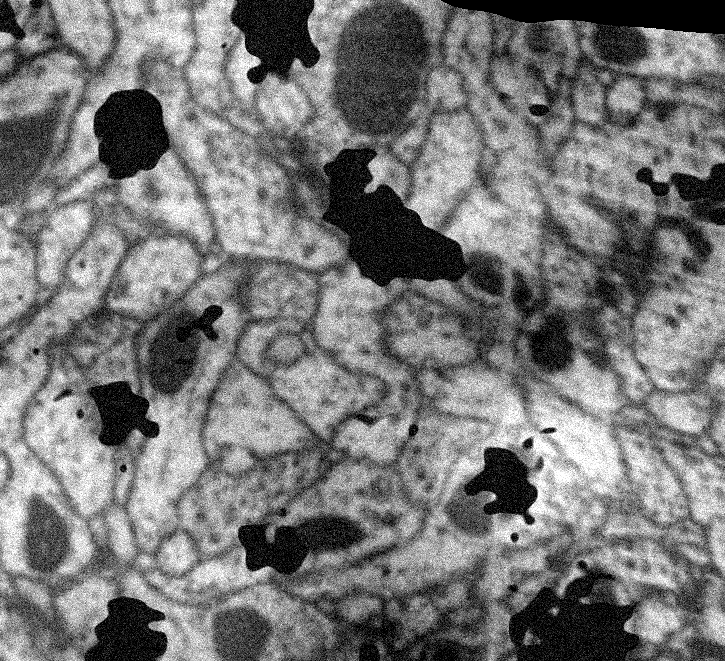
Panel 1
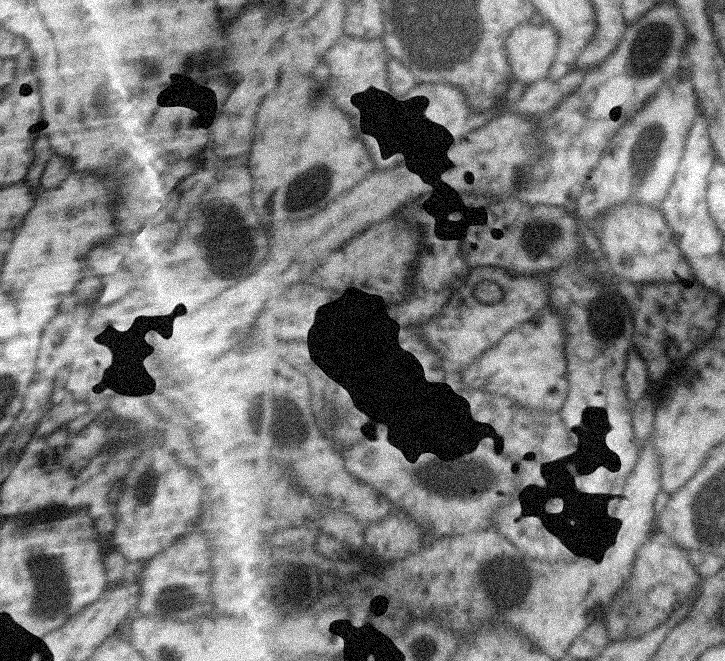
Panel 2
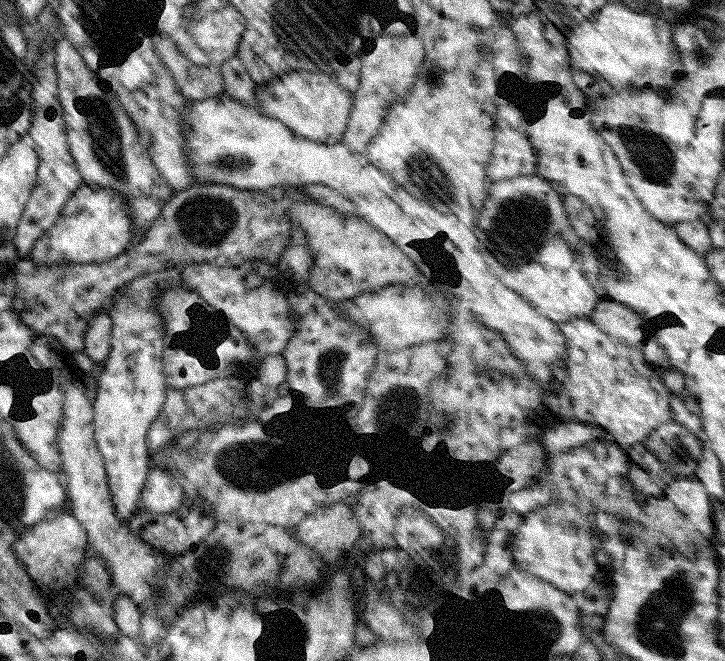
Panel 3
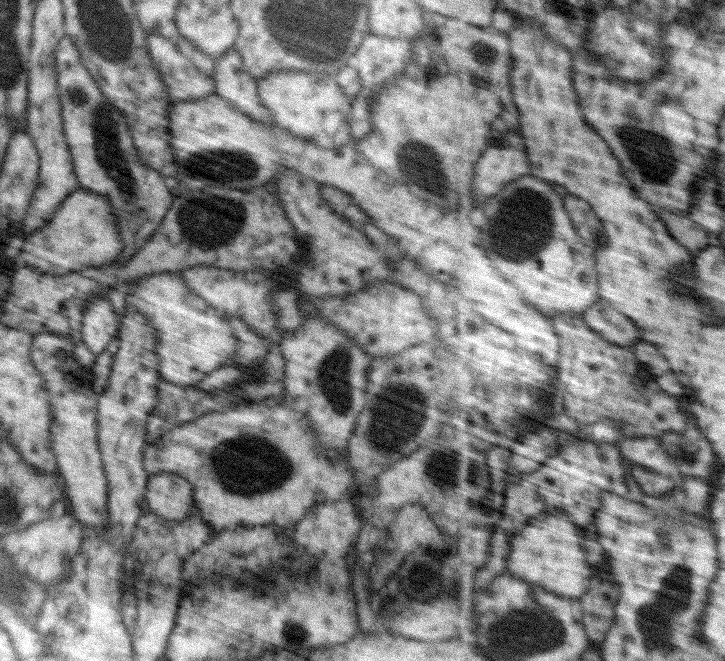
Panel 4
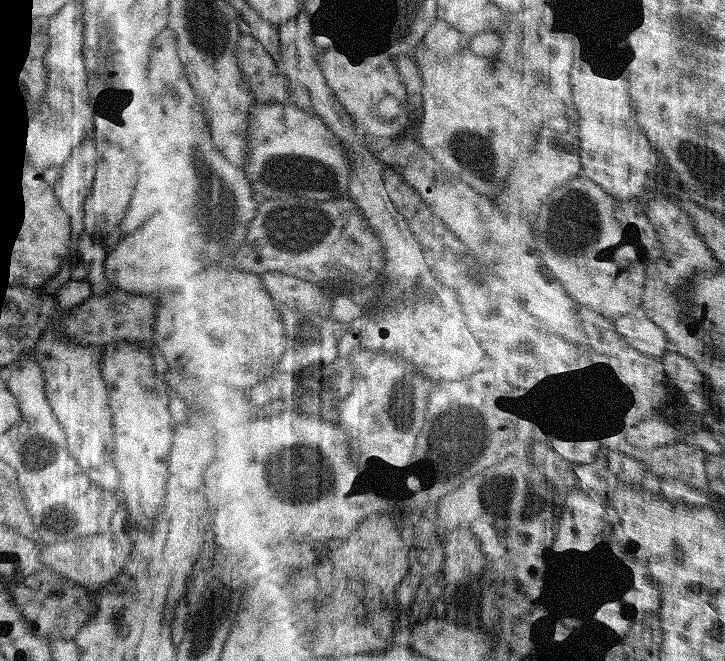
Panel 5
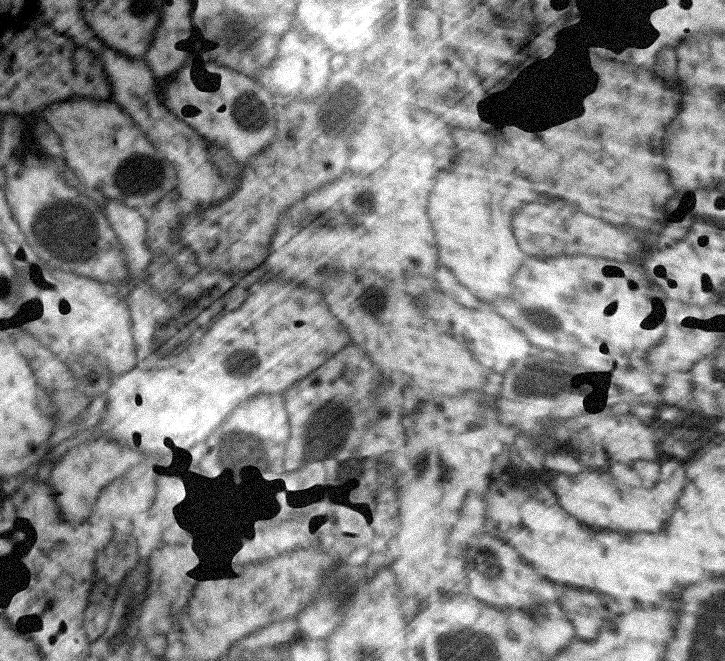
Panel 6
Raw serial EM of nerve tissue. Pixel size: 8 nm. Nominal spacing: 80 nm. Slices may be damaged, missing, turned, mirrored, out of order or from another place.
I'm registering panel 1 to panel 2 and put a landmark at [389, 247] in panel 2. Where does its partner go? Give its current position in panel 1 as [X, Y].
[395, 316]

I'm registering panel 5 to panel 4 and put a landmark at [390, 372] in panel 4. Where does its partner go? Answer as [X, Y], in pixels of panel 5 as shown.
[454, 396]

